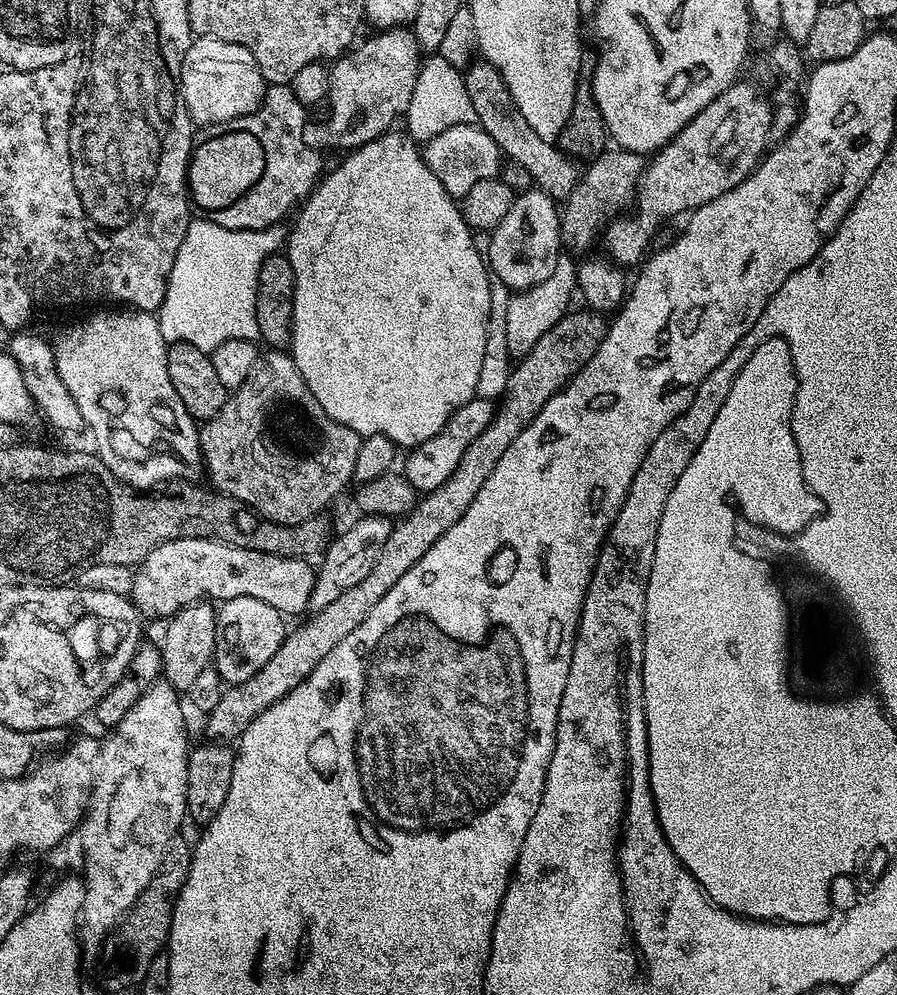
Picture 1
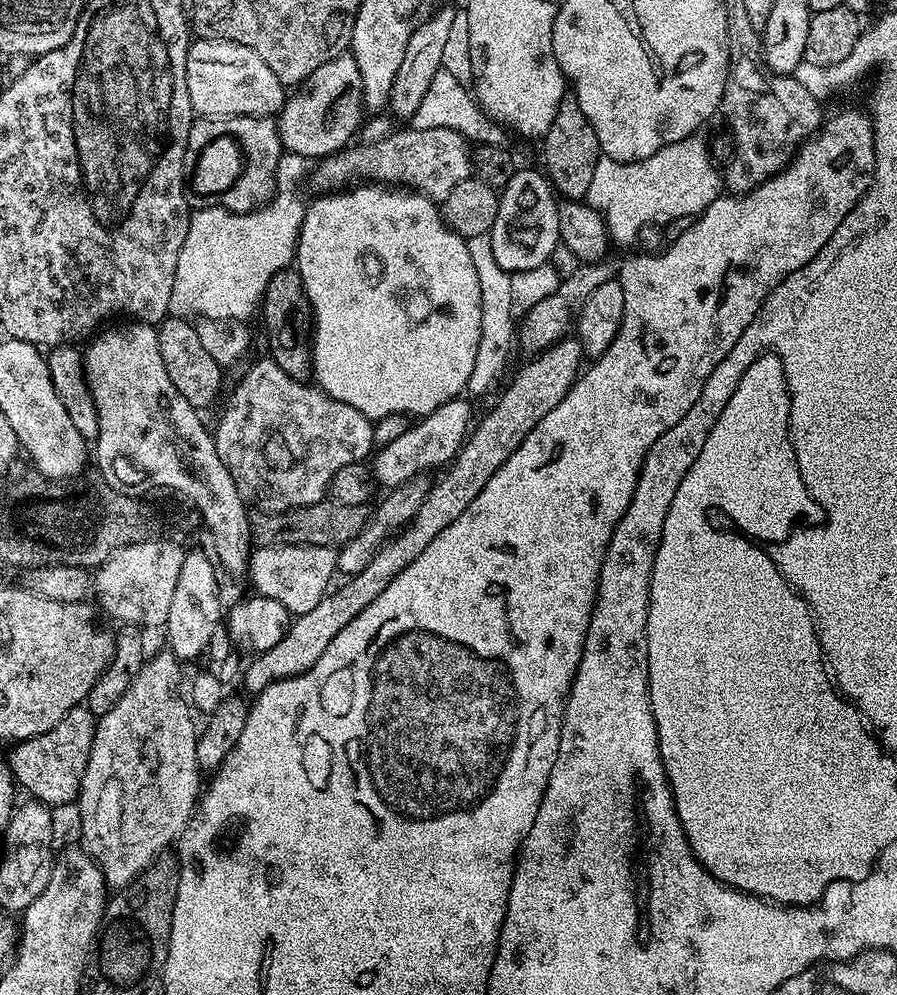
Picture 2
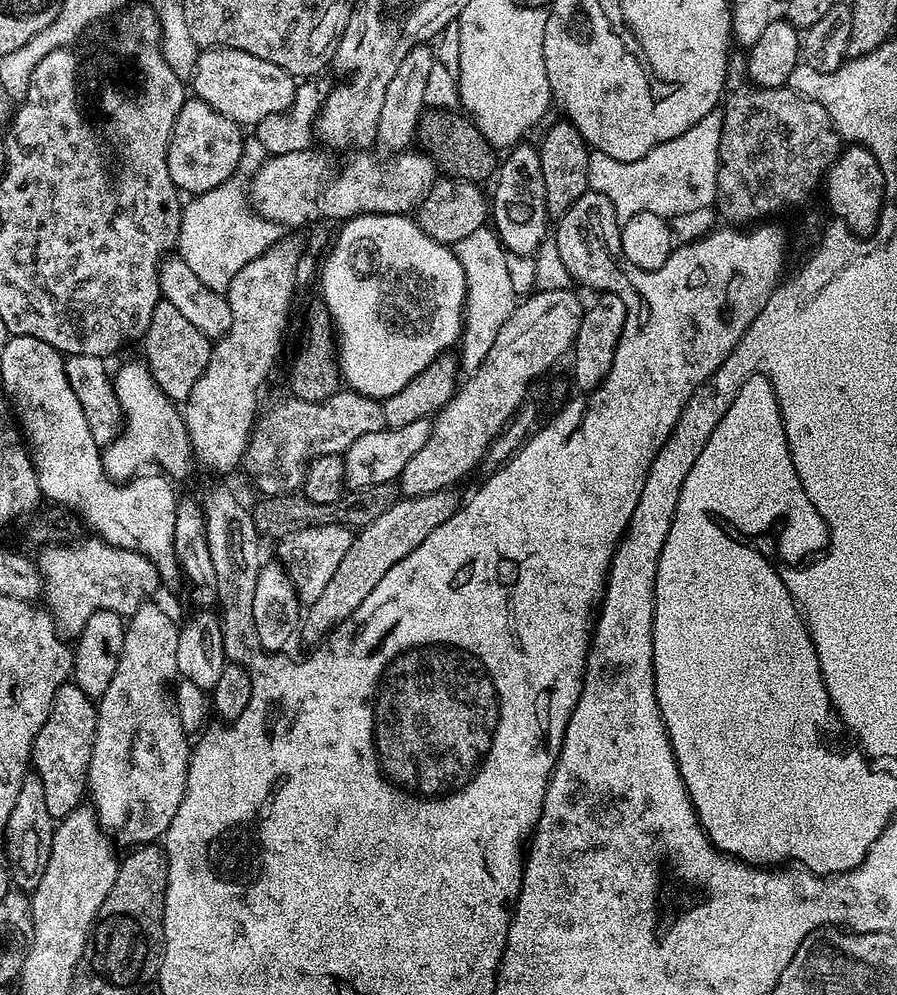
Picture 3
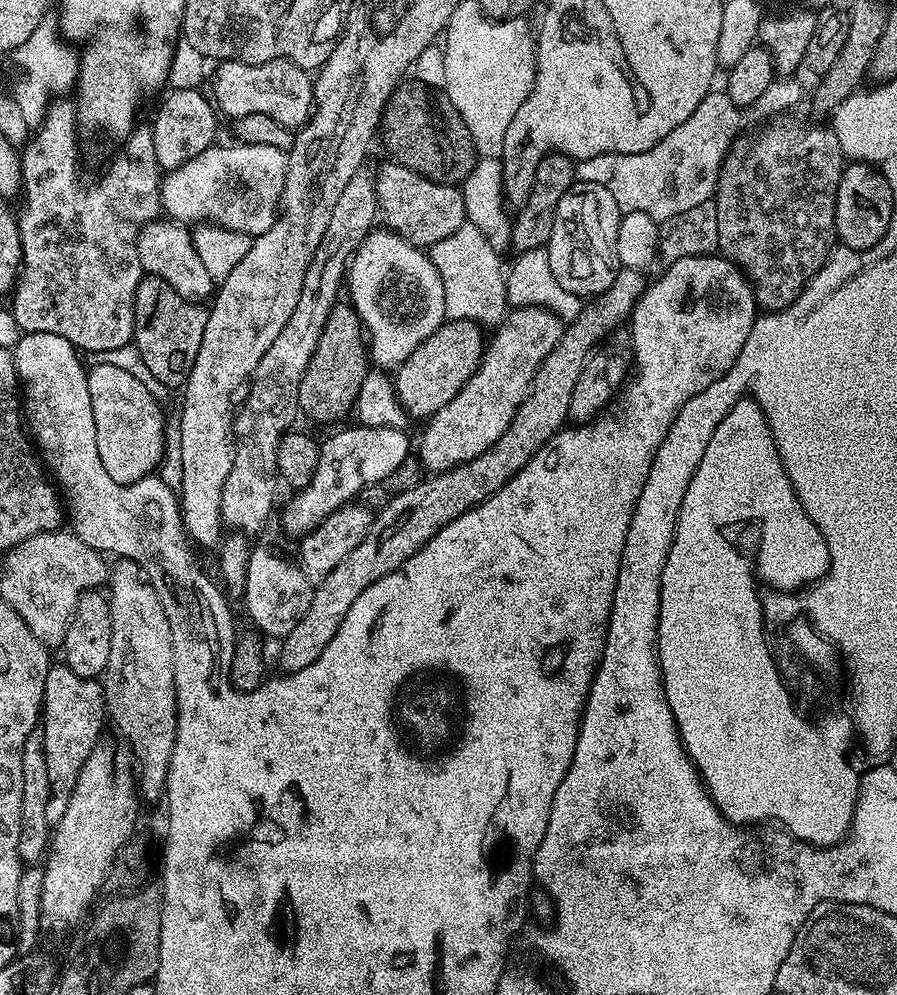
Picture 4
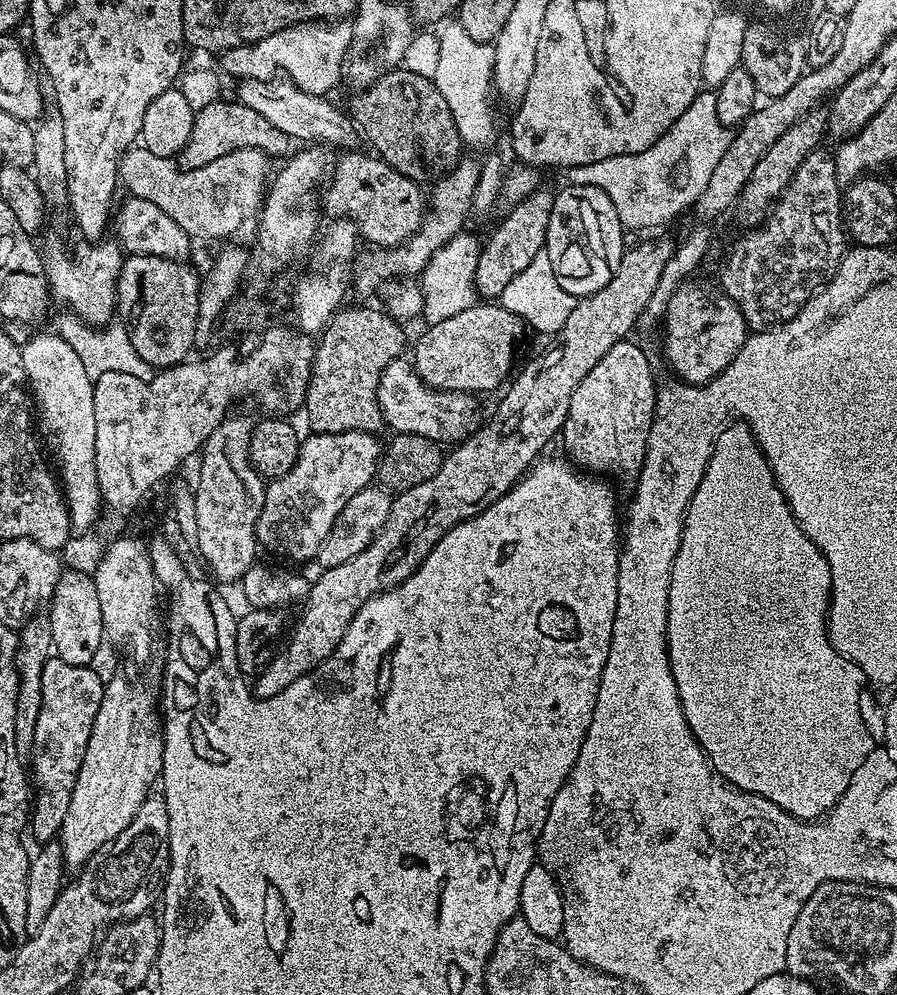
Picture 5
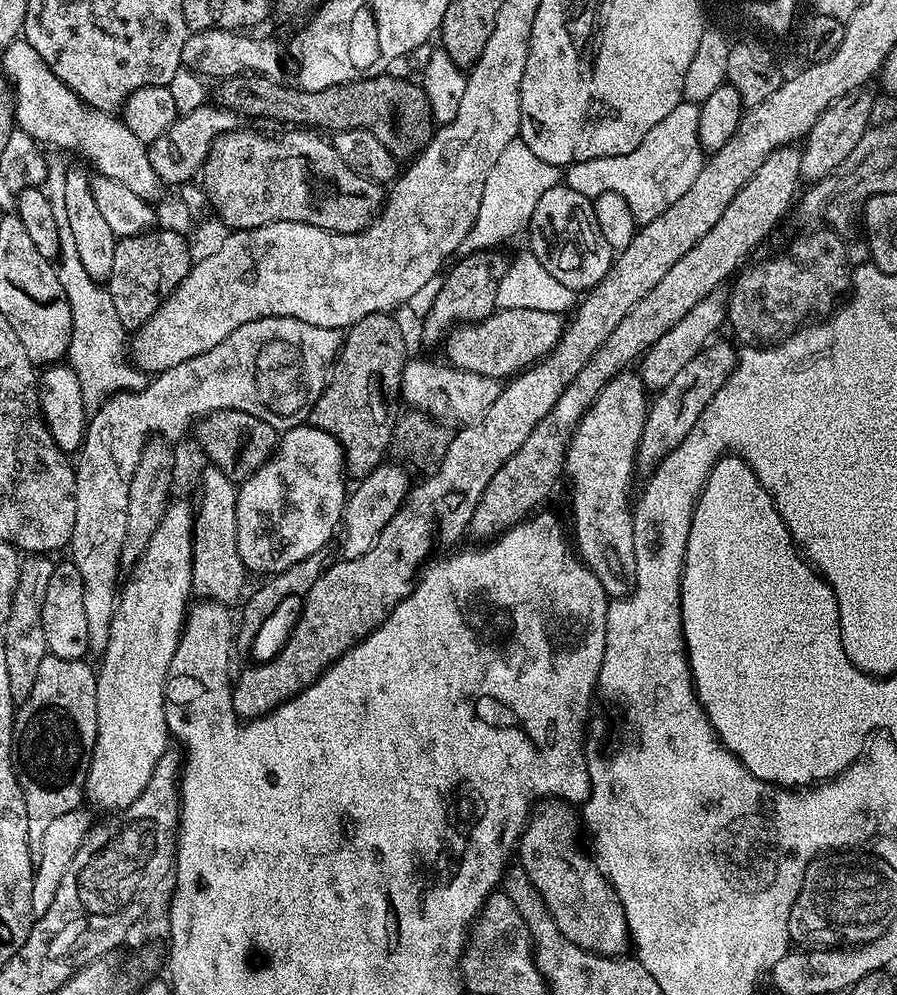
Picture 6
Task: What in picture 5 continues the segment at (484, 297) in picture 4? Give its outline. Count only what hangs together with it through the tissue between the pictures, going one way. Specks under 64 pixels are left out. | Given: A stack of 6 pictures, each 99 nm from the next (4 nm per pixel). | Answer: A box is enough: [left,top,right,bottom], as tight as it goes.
[420,230,481,325]

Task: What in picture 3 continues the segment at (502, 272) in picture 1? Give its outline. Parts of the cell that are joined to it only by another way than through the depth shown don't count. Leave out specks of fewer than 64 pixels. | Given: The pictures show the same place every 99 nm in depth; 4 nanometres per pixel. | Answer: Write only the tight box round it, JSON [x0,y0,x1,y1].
[490,142,550,256]

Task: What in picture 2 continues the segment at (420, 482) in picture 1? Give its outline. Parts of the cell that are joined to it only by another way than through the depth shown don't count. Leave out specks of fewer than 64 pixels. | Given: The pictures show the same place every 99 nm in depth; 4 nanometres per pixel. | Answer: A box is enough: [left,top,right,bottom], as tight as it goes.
[370,398,474,490]

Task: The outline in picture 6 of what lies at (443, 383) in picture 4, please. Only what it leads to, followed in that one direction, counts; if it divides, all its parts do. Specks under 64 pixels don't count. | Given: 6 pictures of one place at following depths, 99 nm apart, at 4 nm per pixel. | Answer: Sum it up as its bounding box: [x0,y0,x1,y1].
[442,308,565,381]

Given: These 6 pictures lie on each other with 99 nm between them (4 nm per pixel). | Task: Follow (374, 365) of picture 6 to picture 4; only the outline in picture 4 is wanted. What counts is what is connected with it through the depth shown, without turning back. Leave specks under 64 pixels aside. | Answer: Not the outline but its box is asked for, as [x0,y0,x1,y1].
[298,302,369,424]

